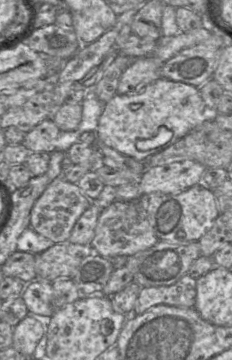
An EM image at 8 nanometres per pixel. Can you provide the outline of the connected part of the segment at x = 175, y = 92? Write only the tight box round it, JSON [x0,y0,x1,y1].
[96,78,208,162]

